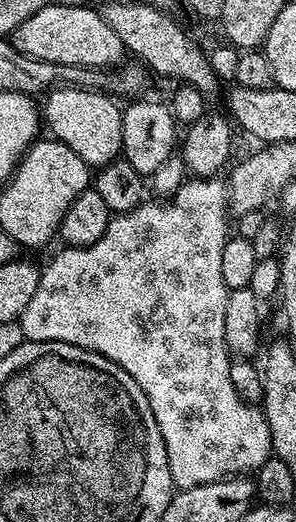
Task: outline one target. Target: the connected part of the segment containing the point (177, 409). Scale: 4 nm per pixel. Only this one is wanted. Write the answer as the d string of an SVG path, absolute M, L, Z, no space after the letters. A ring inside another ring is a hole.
M186 180L173 194L171 200L146 201L127 214L113 214L107 224L107 232L103 232L103 236L99 236L95 244L61 248L61 251L46 266L43 266L39 288L35 288L35 296L31 296L31 304L27 304L27 308L19 319L28 341L75 344L79 348L99 352L115 364L119 364L119 368L123 368L123 372L127 372L127 376L131 376L131 380L135 380L135 384L143 388L147 396L147 404L151 404L151 412L159 424L163 444L167 448L167 464L171 468L173 485L183 490L195 488L199 484L222 482L224 478L252 475L273 454L271 428L267 424L264 413L254 406L246 405L239 396L239 392L235 392L235 384L231 384L231 368L229 367L231 355L223 332L223 319L227 313L230 292L223 284L223 244L227 237L227 231L225 231L227 194L222 187L220 190L217 186L209 185L213 184L205 180Z

